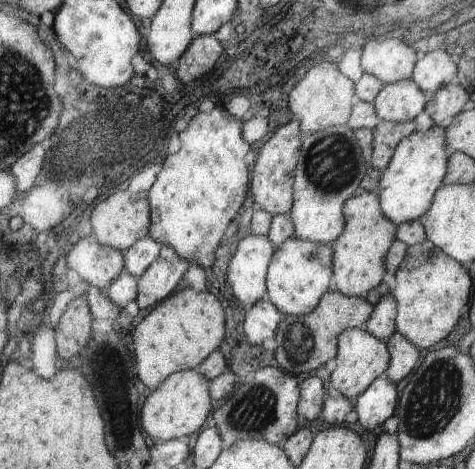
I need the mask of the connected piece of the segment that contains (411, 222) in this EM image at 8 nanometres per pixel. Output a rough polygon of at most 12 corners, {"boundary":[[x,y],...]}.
{"boundary":[[444,128],[412,132],[374,190],[396,240],[418,222],[448,172]]}

